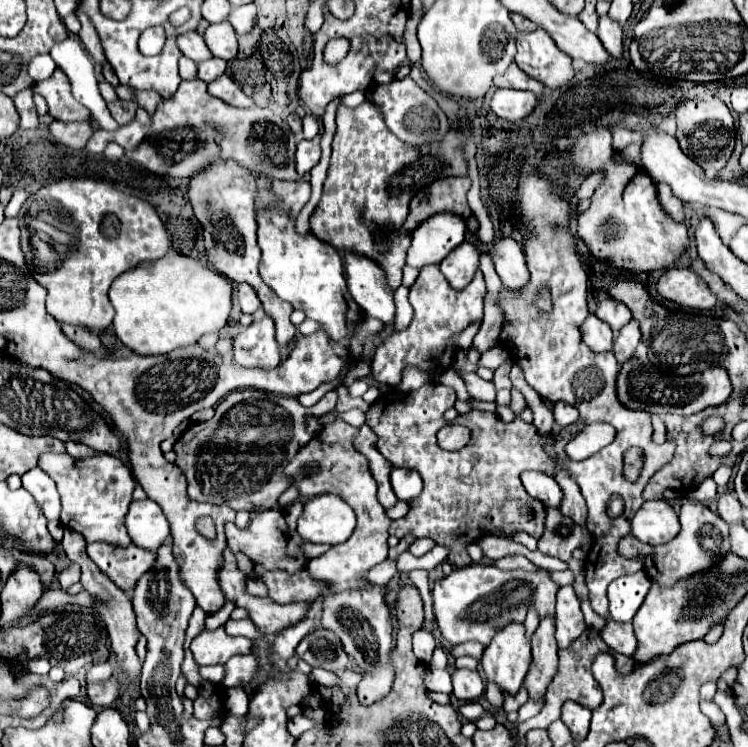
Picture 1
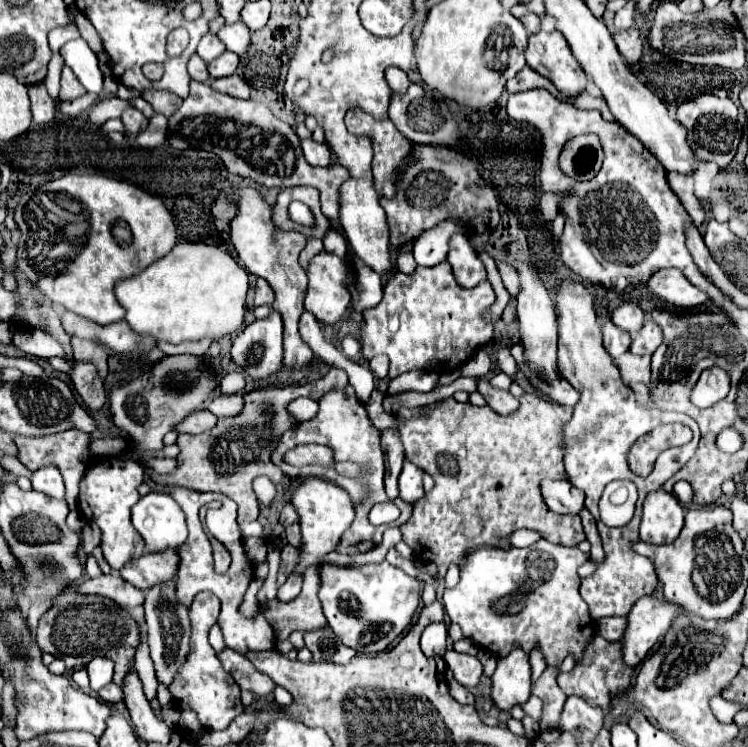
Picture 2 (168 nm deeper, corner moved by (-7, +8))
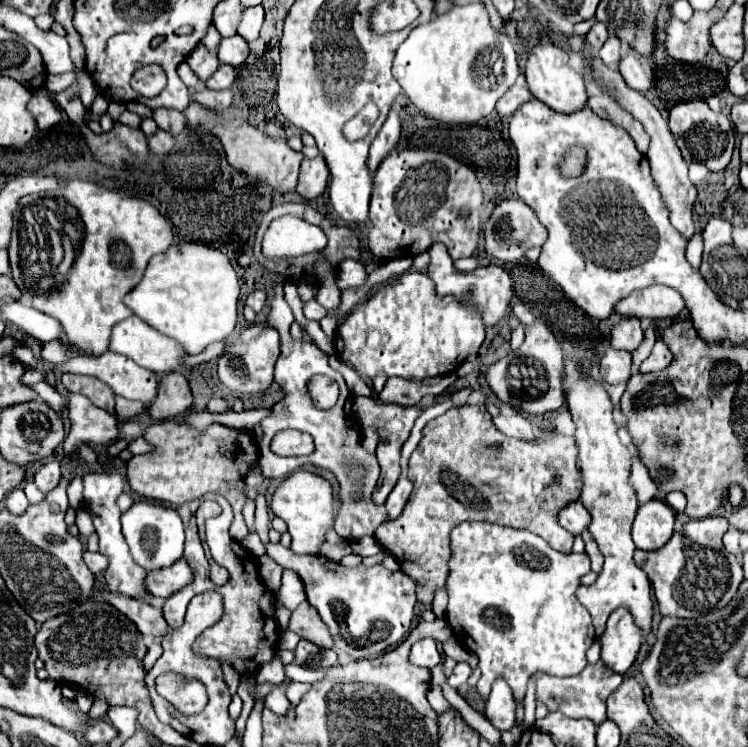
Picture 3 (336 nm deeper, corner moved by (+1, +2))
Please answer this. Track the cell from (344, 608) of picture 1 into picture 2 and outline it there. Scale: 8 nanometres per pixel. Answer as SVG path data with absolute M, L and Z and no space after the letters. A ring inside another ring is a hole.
M389 562L359 568L319 564L319 578L319 600L331 630L345 646L367 656L383 652L411 624L421 598L421 582Z

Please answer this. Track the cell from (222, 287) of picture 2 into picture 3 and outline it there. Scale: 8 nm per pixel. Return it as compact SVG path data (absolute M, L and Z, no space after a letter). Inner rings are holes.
M183 242L171 246L167 252L157 254L149 260L149 266L141 282L123 298L123 302L133 310L135 316L145 320L157 332L177 340L185 352L199 354L209 344L225 340L237 324L237 300L239 300L239 276L225 254L213 250L205 244Z

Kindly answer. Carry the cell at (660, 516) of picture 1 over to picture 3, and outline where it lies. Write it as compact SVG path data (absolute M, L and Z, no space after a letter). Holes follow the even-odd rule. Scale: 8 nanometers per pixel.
M649 500L639 506L633 522L633 542L639 550L657 550L673 534L675 514L663 500Z

